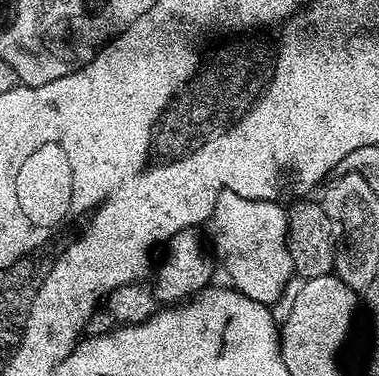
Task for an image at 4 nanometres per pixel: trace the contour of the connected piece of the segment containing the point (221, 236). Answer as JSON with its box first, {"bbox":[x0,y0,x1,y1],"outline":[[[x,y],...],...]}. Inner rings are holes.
{"bbox":[210,191,294,306],"outline":[[[221,191],[212,208],[211,225],[210,245],[219,268],[221,265],[228,272],[232,280],[229,282],[242,295],[271,306],[284,292],[294,273],[288,254],[288,215],[285,206]]]}

